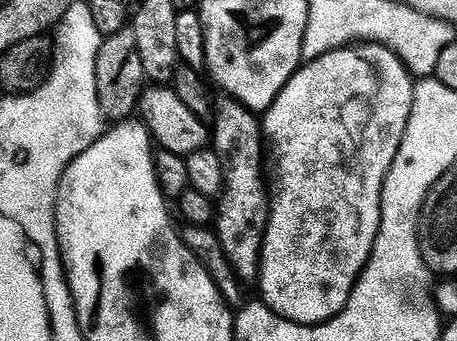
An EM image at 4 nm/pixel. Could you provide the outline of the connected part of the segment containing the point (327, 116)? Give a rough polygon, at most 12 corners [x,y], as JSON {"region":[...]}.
{"region":[[381,44],[308,60],[261,120],[257,289],[345,307],[416,81]]}

